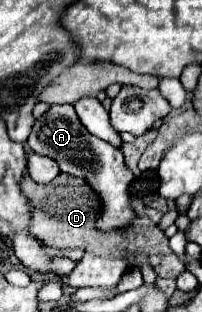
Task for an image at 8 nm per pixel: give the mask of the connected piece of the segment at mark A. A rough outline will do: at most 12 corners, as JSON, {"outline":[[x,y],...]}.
{"outline":[[53,104],[27,146],[83,176],[103,200],[97,226],[131,224],[131,170],[119,148]]}

